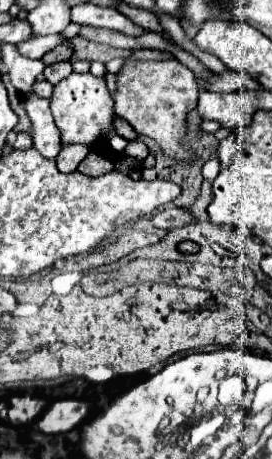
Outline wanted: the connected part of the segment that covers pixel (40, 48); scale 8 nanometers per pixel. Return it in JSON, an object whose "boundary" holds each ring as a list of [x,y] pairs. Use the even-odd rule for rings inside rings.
{"boundary":[[[59,33],[43,35],[43,37],[31,37],[31,39],[27,39],[27,41],[23,41],[19,45],[19,53],[27,55],[31,59],[41,59],[47,51],[55,49],[61,43],[69,43],[69,41],[63,35],[59,35]]]}

